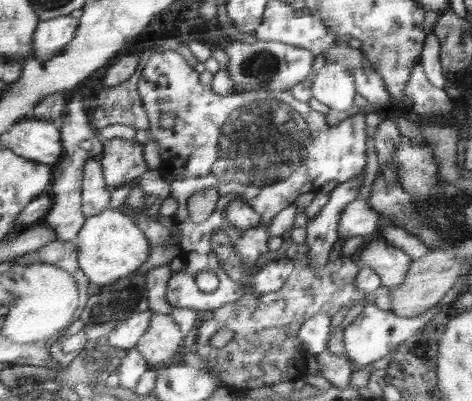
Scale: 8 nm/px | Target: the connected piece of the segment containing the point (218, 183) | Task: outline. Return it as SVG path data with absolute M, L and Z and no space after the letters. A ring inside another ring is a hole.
M167 50L155 54L155 60L149 62L147 72L155 76L155 80L145 80L145 71L141 72L139 83L146 110L148 111L151 128L148 131L150 139L155 138L159 143L159 156L161 164L158 169L161 177L170 184L171 198L178 204L177 212L172 216L173 224L181 232L179 248L183 257L183 267L169 278L167 284L166 299L177 308L194 310L215 310L227 303L235 302L243 296L243 290L223 290L223 278L227 280L227 273L221 267L218 257L213 253L211 236L217 228L225 225L223 209L227 203L241 196L245 203L261 217L261 222L253 228L240 230L235 227L224 227L224 232L232 243L232 251L235 252L245 267L255 266L262 254L267 253L267 242L259 242L259 226L268 226L275 214L279 214L283 208L291 206L293 200L299 194L305 192L319 193L321 186L332 182L343 184L351 178L358 177L366 167L366 140L369 129L365 122L365 115L359 113L343 120L337 125L327 124L325 116L315 110L311 110L307 104L293 98L289 90L249 90L242 93L216 94L207 85L199 82L199 72L189 66L185 59L175 50ZM166 113L174 113L172 127L162 128L159 124L160 117ZM213 188L219 194L219 200L215 210L201 223L194 223L187 211L187 201L195 193ZM197 272L215 272L219 279L219 288L213 292L203 292L195 283Z

